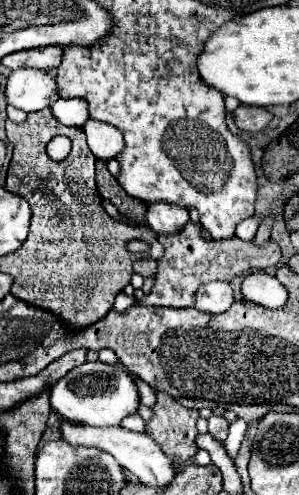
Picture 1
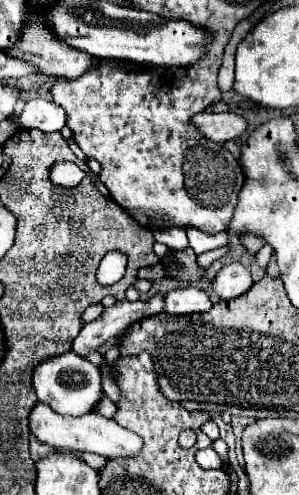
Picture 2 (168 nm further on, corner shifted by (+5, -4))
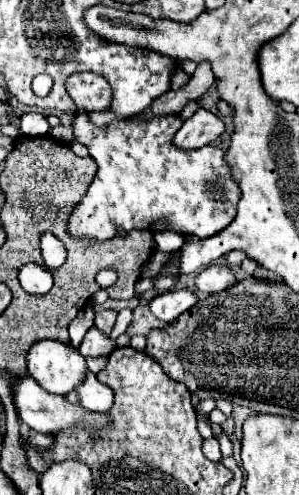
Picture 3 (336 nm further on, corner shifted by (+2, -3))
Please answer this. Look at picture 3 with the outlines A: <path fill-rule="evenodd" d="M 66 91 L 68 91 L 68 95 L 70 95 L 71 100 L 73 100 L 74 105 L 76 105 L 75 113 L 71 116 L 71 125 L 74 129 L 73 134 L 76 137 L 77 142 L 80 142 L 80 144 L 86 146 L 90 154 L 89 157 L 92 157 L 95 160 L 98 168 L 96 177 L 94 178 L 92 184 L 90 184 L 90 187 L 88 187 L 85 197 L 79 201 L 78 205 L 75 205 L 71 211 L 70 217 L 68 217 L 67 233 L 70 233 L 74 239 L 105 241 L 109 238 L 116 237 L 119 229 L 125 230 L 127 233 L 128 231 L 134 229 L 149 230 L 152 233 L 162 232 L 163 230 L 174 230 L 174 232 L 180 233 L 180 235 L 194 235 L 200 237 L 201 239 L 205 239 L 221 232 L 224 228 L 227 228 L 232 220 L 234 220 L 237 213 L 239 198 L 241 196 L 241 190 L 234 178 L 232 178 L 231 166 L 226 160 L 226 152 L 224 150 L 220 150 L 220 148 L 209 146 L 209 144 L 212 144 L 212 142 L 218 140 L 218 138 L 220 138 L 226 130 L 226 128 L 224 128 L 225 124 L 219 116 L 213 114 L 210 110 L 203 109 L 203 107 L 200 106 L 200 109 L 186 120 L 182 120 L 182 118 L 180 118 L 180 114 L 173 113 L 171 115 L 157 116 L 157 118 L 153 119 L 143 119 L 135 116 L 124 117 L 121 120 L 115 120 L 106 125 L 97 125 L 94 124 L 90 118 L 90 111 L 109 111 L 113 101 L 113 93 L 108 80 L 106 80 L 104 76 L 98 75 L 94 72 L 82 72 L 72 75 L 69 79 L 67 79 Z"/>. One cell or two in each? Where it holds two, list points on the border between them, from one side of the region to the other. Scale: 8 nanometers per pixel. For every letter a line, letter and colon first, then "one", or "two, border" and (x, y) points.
A: two, border (185, 120), (174, 132), (173, 143), (185, 149), (209, 146)

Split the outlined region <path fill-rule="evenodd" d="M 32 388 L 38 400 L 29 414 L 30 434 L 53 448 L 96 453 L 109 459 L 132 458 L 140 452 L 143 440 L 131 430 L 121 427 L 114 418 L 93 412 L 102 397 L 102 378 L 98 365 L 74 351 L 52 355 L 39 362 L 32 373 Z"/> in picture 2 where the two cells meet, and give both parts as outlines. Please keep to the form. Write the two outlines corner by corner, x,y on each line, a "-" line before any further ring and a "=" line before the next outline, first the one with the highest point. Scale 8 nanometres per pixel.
74,351
52,355
39,362
32,373
32,388
38,401
50,405
56,413
79,417
93,412
102,397
102,378
98,365
77,355
=
36,401
29,414
30,434
41,443
53,448
66,448
78,452
96,453
98,457
109,459
132,458
140,452
143,440
131,430
121,427
114,418
109,419
91,412
79,417
56,413
50,405

